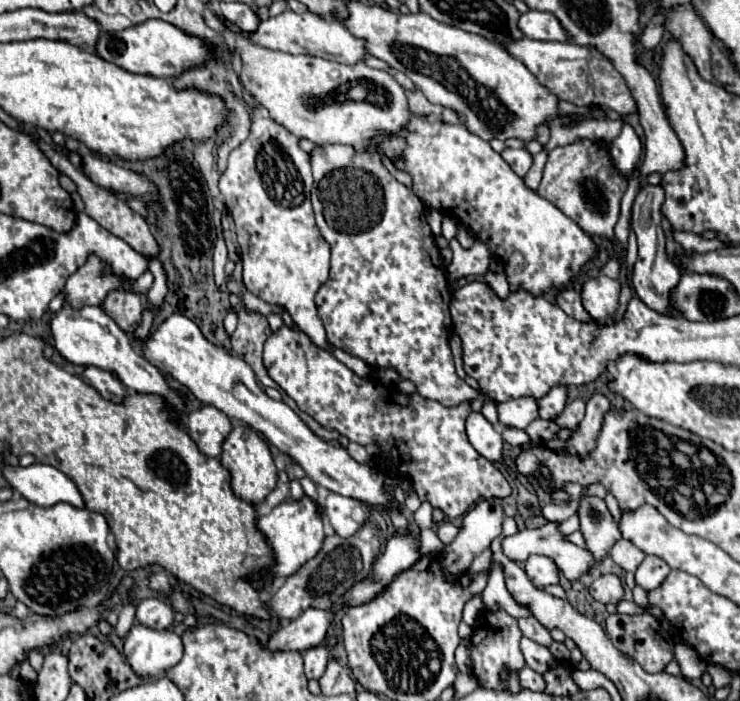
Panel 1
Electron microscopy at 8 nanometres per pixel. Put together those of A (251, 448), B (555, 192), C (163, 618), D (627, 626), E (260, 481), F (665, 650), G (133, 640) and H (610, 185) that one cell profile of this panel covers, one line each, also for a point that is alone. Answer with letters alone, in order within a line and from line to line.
A E
B H
C
D F
G

